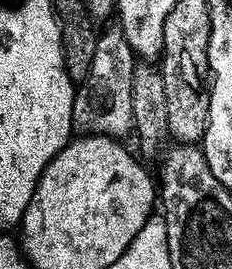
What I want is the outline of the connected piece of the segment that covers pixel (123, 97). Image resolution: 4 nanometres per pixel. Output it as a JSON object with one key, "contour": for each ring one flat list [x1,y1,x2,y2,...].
{"contour":[[110,23,99,32,95,56,88,77,75,88,73,97,73,125,79,134,100,134,122,139,133,130,132,77,136,66,136,56,121,24]]}

